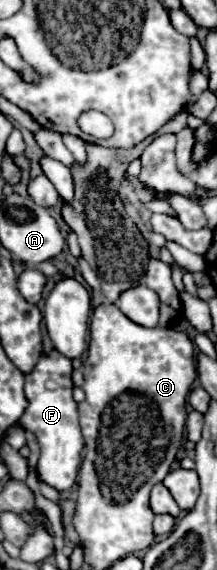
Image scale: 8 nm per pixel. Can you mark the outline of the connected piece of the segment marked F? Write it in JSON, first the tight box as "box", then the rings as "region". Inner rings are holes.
{"box":[19,351,83,491],"region":[[[51,351],[51,355],[41,355],[41,361],[35,369],[25,375],[25,397],[29,401],[19,425],[33,431],[37,435],[41,457],[37,463],[37,479],[51,485],[57,491],[67,491],[75,485],[77,471],[81,465],[81,449],[83,435],[77,419],[77,403],[73,398],[74,384],[71,381],[71,359],[61,355],[59,351]]]}

